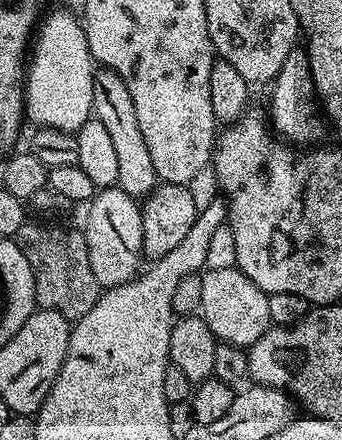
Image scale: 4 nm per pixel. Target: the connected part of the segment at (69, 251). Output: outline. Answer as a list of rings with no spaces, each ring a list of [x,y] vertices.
[[[27,221],[16,236],[18,247],[28,257],[28,265],[32,265],[32,277],[36,285],[36,304],[41,310],[55,311],[66,319],[77,321],[96,305],[100,288],[96,281],[96,273],[92,273],[92,265],[88,261],[88,245],[85,234],[81,230],[73,231],[70,227],[49,227],[46,223]]]

